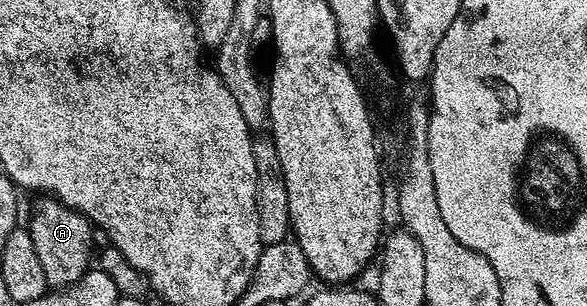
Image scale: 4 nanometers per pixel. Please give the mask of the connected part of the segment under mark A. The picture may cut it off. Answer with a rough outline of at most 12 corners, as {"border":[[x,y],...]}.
{"border":[[47,194],[29,231],[52,289],[88,271],[93,225]]}

